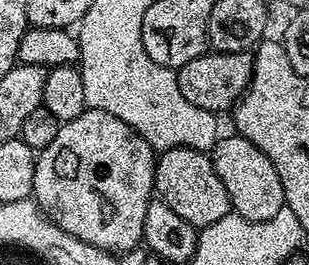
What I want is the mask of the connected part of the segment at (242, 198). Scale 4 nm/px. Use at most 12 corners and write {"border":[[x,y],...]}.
{"border":[[241,136],[219,137],[216,176],[233,213],[272,220],[286,205],[272,160]]}

